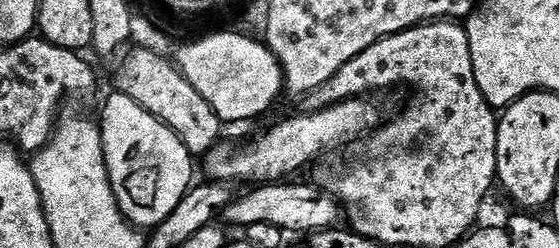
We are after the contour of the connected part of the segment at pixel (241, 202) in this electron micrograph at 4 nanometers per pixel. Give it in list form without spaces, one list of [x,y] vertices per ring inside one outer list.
[[[280,182],[266,184],[261,188],[254,188],[248,196],[241,195],[228,206],[224,213],[224,220],[231,229],[250,228],[253,224],[267,224],[270,228],[279,228],[282,232],[325,232],[333,229],[343,219],[344,208],[329,191],[321,192],[310,184],[290,184],[294,182]]]

